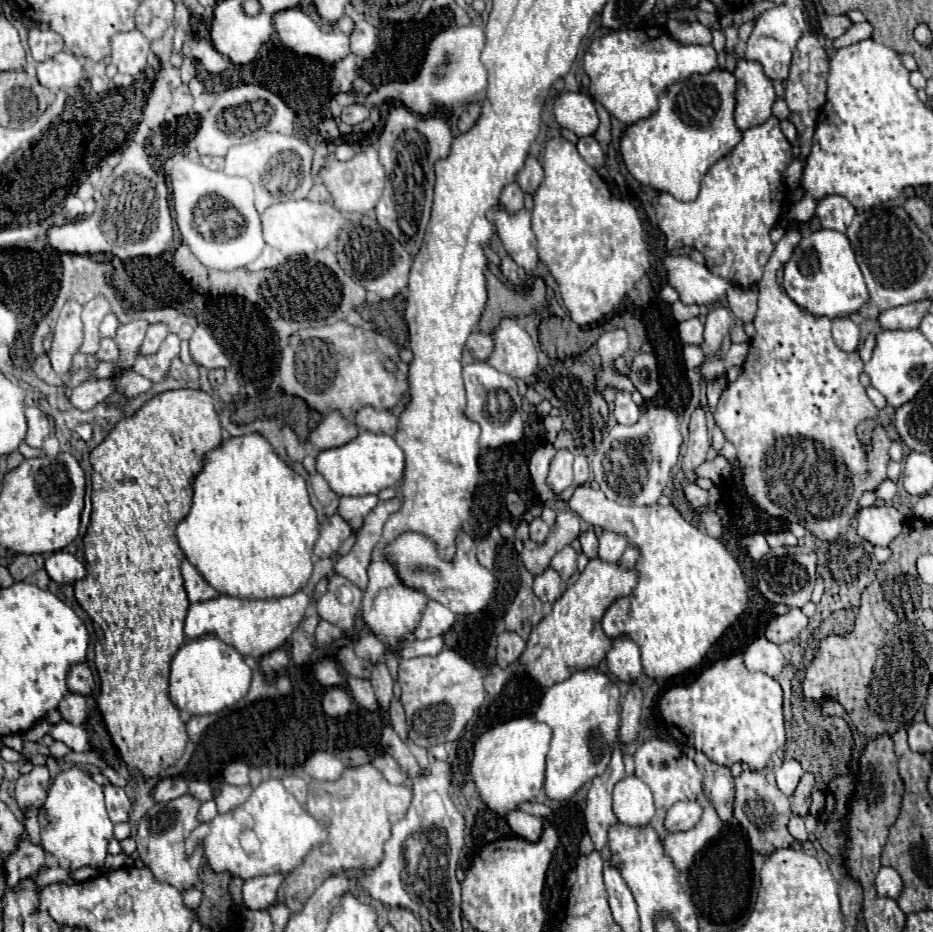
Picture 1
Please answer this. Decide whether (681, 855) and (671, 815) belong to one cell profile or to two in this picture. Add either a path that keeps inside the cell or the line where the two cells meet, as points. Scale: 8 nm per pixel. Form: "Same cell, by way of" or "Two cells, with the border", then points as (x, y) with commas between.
Two cells, with the border (669, 833), (683, 832), (694, 828), (702, 817), (704, 804)

